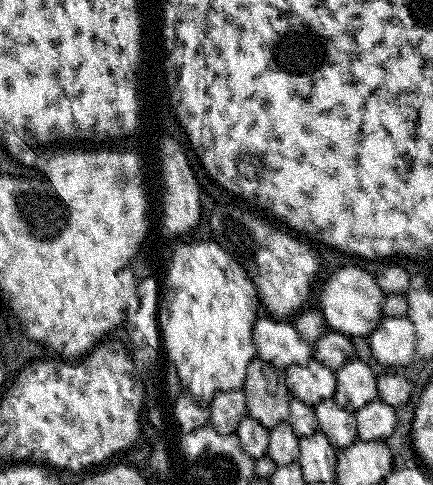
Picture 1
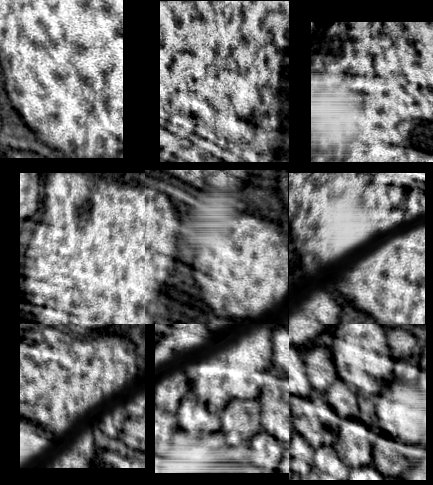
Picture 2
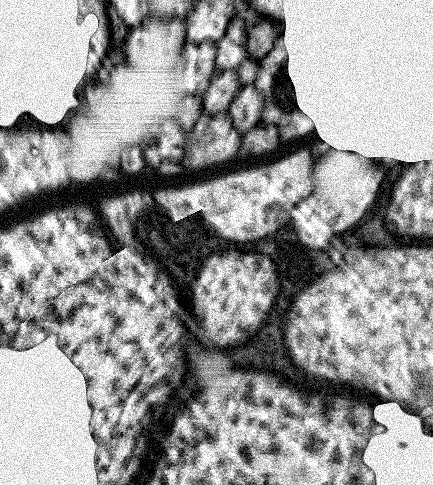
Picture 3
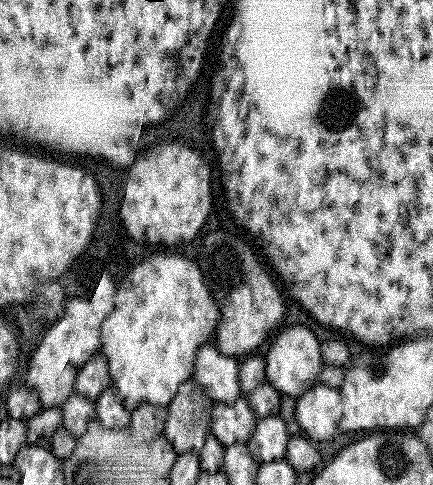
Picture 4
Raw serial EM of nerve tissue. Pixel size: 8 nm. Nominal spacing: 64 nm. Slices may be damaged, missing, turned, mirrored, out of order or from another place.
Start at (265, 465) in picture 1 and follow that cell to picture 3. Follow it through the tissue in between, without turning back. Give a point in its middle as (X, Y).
(248, 70)

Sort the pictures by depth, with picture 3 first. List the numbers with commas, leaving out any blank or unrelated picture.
3, 2, 4, 1

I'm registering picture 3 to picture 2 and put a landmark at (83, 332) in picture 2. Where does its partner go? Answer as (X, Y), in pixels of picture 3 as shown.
(432, 246)

